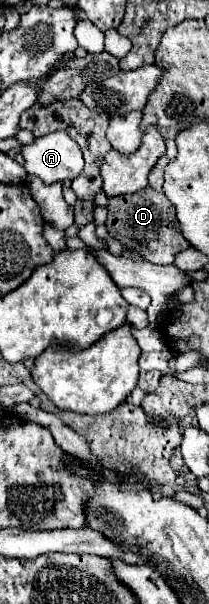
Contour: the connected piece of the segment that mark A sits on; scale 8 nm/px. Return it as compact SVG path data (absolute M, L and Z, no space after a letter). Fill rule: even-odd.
M64 131L38 137L34 143L22 147L26 171L38 175L44 183L76 179L82 173L84 159L78 143Z

